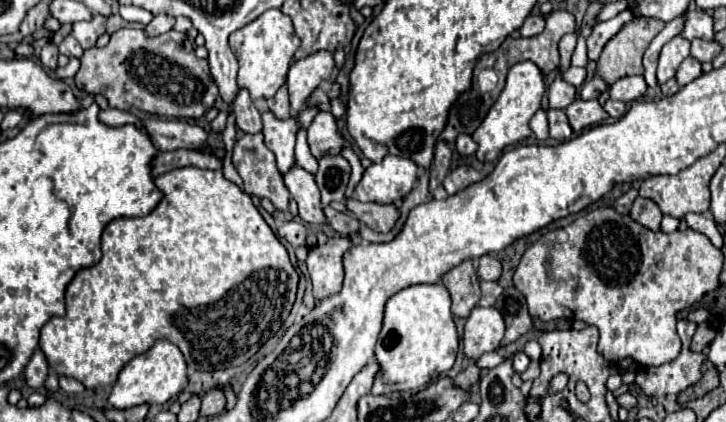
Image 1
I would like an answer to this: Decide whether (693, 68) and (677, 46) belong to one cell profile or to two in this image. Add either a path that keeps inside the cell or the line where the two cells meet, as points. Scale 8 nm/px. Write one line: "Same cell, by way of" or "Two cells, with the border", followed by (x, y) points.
Two cells, with the border (674, 79), (675, 74), (677, 73), (677, 68), (679, 68), (681, 62), (683, 62), (683, 60), (685, 60), (685, 58), (688, 58), (690, 55)

